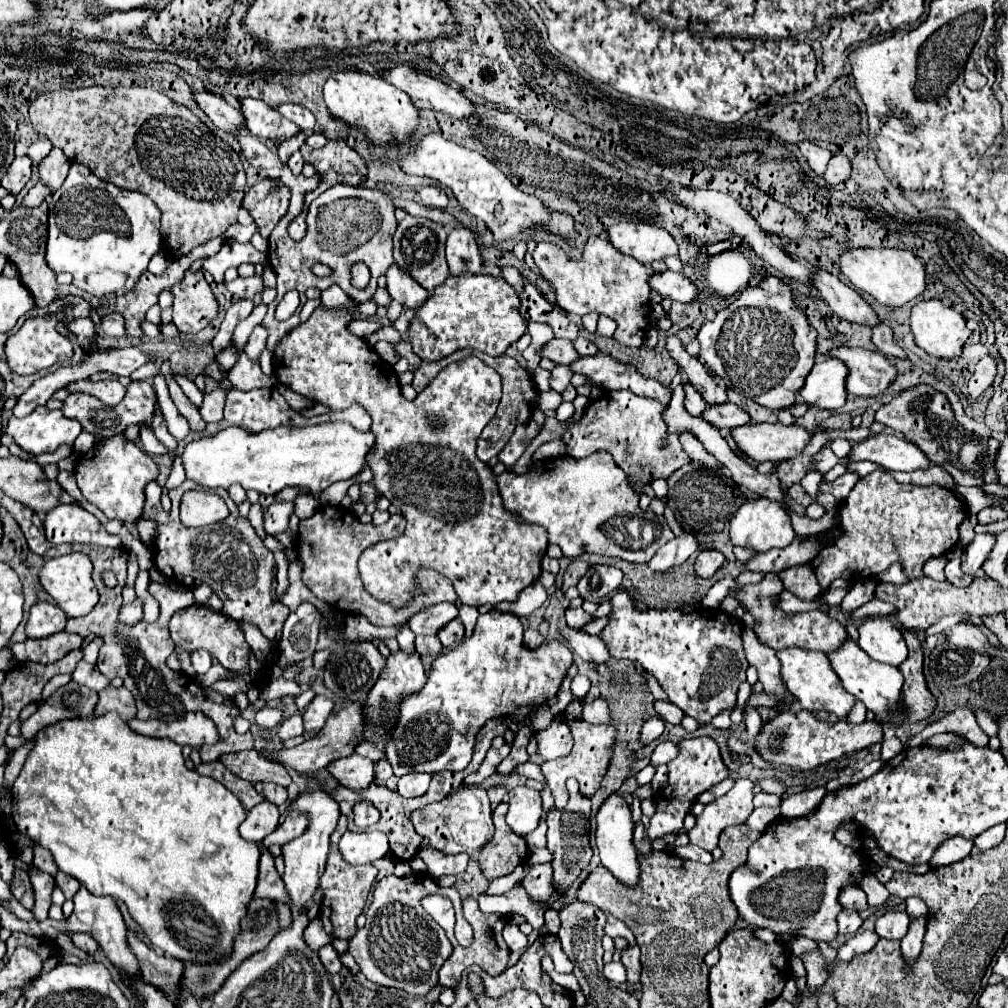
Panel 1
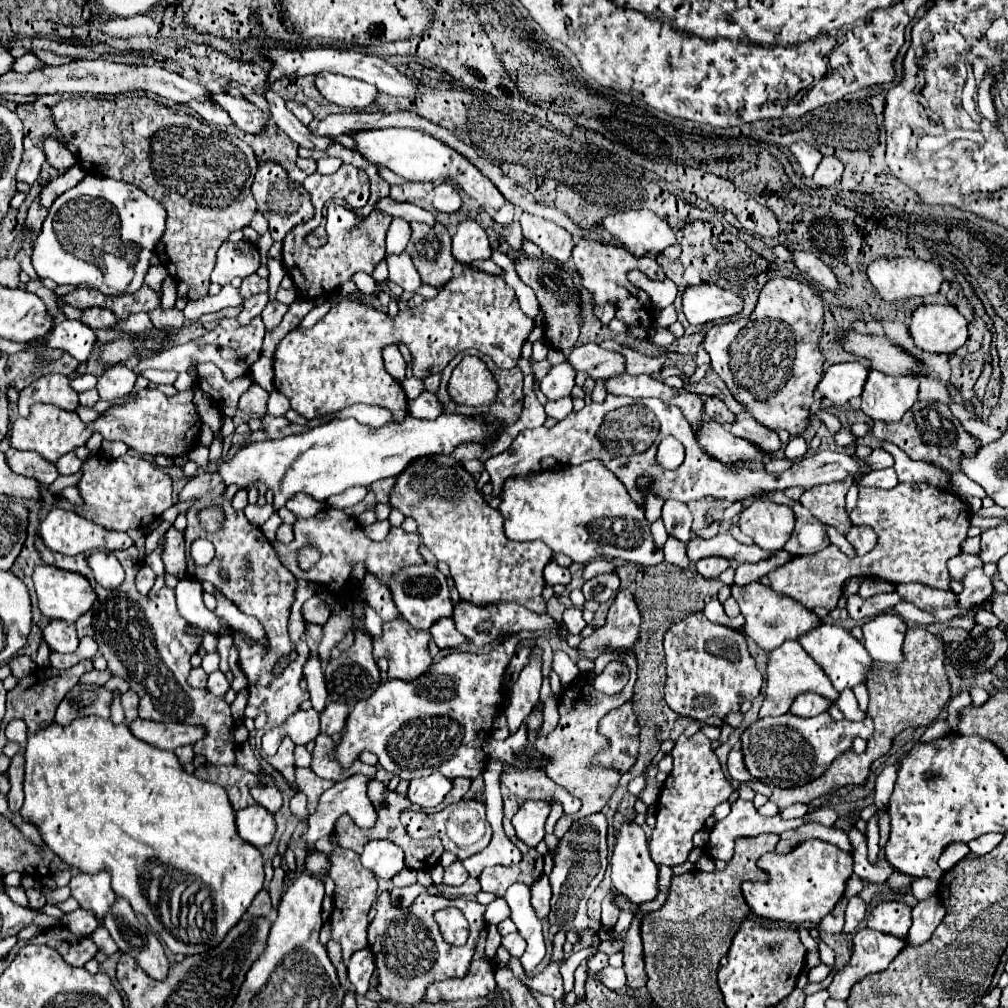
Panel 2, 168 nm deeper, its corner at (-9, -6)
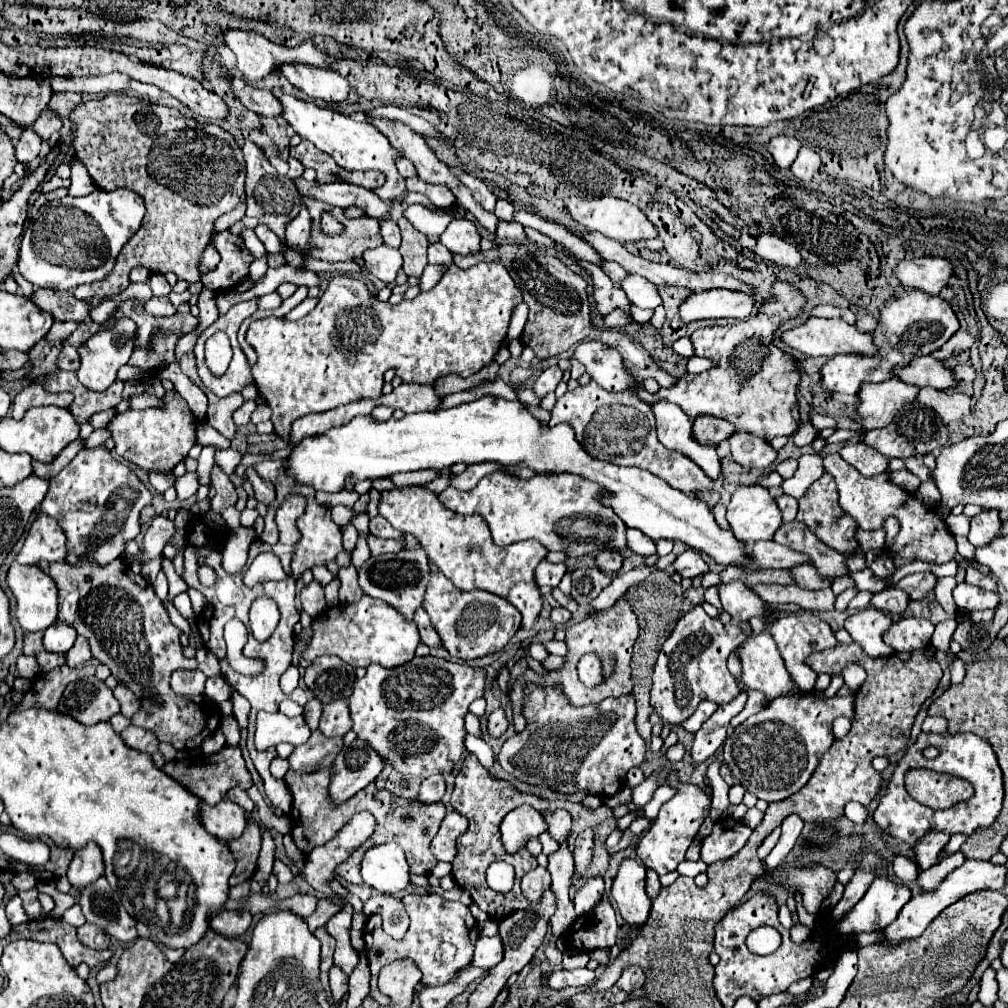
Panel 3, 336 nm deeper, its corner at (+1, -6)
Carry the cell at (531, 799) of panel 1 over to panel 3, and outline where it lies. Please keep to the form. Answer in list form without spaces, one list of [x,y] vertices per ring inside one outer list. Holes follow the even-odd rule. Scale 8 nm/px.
[[[520,806],[504,816],[500,832],[506,852],[516,852],[522,846],[526,846],[530,838],[546,832],[546,822],[542,814],[532,806]]]

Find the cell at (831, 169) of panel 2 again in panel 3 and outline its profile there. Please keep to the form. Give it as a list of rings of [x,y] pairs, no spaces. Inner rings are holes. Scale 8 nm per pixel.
[[[802,148],[798,152],[798,158],[794,160],[794,166],[790,170],[792,170],[792,174],[798,180],[810,182],[810,180],[814,180],[820,174],[820,166],[822,166],[820,156],[814,150],[810,150],[810,148]]]

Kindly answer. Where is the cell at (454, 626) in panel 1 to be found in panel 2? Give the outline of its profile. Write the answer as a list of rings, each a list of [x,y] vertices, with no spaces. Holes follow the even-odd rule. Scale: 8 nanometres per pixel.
[[[440,618],[440,622],[432,624],[432,636],[438,648],[454,648],[454,646],[462,646],[466,640],[462,634],[458,634],[458,630],[454,628],[452,618]]]

